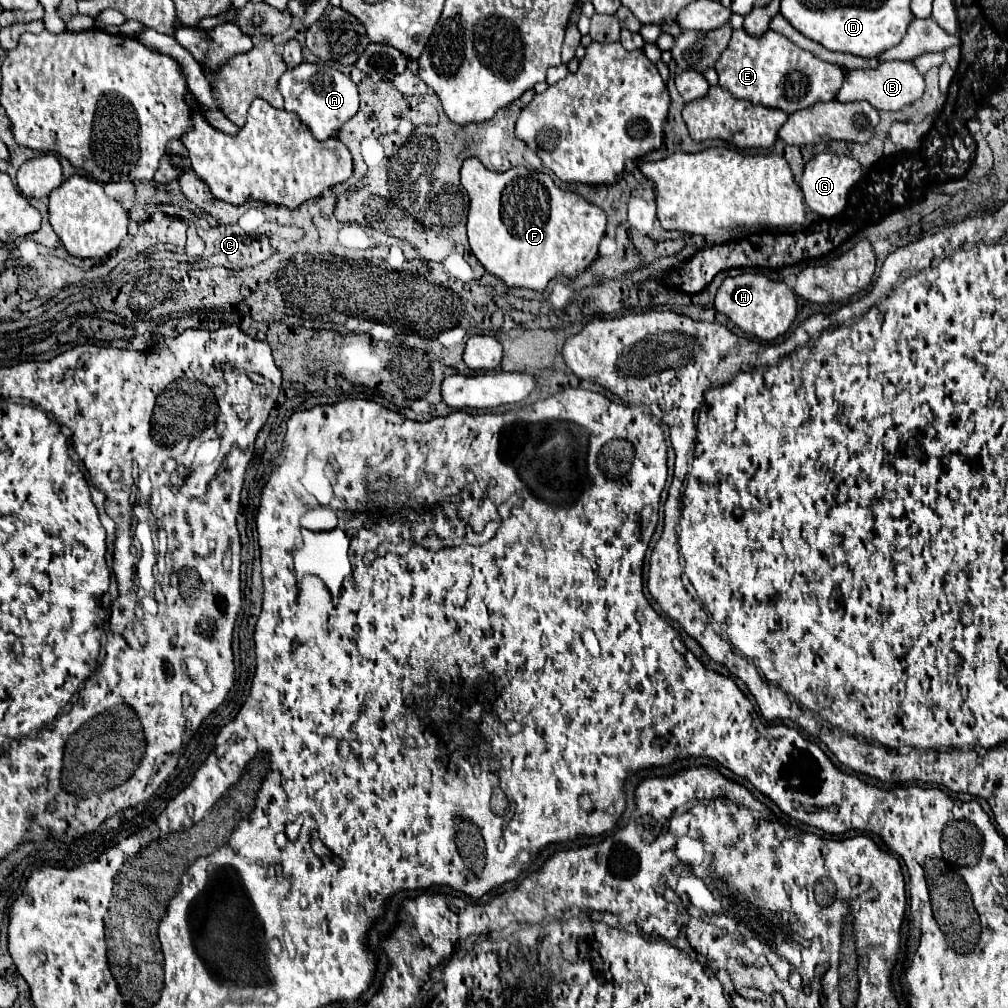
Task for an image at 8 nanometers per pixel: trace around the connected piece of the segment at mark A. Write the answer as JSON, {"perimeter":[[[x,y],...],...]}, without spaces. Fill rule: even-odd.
{"perimeter":[[[302,63],[294,69],[286,69],[280,77],[280,93],[284,97],[284,109],[298,113],[318,141],[336,137],[338,129],[358,111],[356,83],[338,69],[320,63]]]}

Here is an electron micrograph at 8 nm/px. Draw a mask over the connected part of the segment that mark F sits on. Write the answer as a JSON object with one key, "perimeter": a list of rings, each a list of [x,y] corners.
{"perimeter":[[[476,157],[464,161],[460,183],[468,191],[468,239],[482,267],[508,287],[544,291],[556,275],[578,277],[598,257],[606,215],[584,197],[560,189],[546,173],[514,167],[504,173],[486,169]]]}

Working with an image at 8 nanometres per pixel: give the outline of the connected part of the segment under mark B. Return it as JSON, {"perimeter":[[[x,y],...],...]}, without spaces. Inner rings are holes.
{"perimeter":[[[884,61],[876,69],[854,69],[846,73],[846,85],[838,91],[838,101],[854,103],[868,101],[878,111],[900,111],[906,105],[912,105],[924,95],[926,83],[922,73],[914,67],[912,61]]]}

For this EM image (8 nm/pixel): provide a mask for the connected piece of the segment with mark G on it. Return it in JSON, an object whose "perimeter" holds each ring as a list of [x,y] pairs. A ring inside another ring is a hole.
{"perimeter":[[[820,153],[820,155],[812,157],[810,163],[806,163],[806,167],[804,167],[804,175],[802,175],[802,181],[800,181],[804,201],[814,213],[828,217],[828,219],[836,217],[848,201],[846,193],[860,181],[860,177],[862,177],[862,167],[856,159],[852,159],[848,155]]]}

